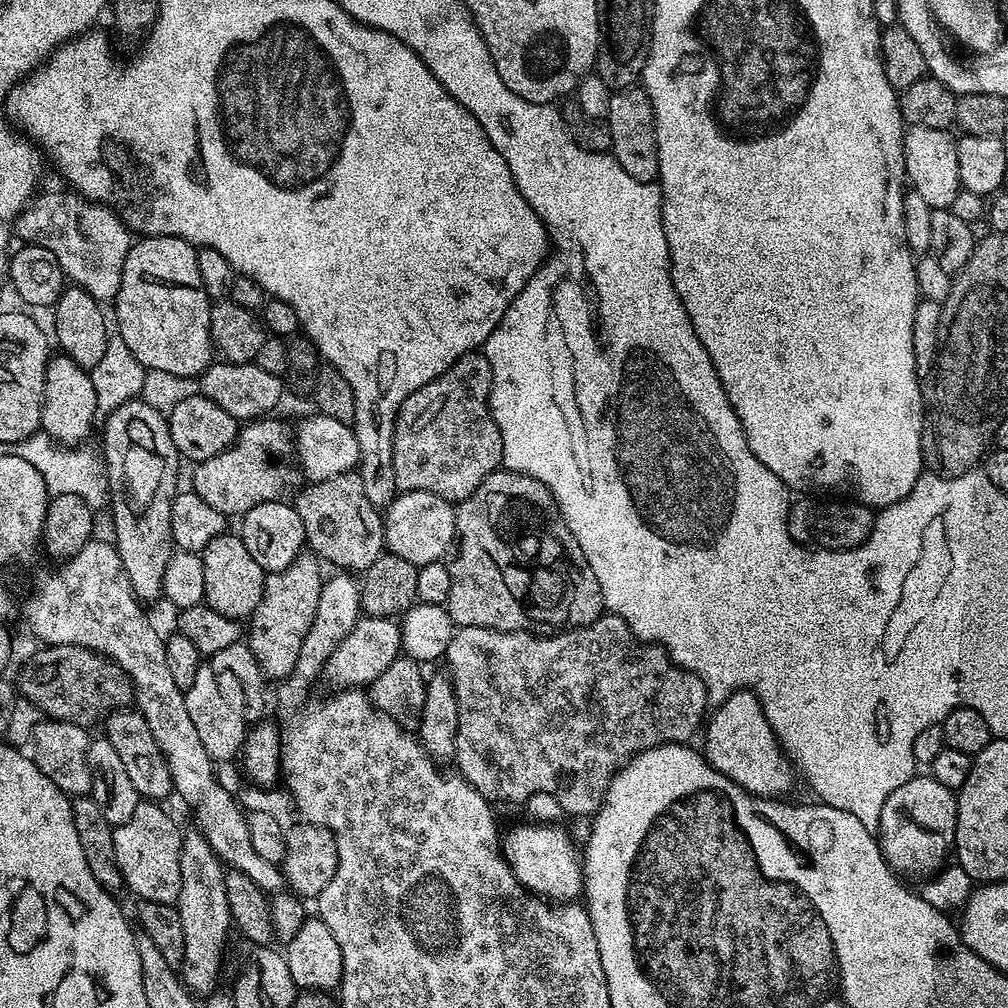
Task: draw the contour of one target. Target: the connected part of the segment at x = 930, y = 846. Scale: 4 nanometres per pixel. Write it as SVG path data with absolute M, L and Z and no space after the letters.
M917 774L910 778L910 782L902 782L894 794L886 798L886 802L880 811L880 826L878 839L880 853L893 872L901 877L924 876L931 877L945 867L947 858L953 851L956 842L956 797L957 793L951 788L942 786L931 774Z

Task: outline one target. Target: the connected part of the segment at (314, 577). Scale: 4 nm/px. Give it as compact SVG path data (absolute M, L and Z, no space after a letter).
M305 550L290 562L290 566L286 566L286 570L269 572L264 577L262 602L258 602L246 624L246 643L269 681L283 681L298 662L302 642L310 630L310 622L314 622L314 610L318 610L318 598L324 585L320 568L320 557Z

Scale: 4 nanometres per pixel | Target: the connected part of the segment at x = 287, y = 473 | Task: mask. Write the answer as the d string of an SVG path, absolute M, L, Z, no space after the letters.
M261 418L258 420L247 421L237 431L236 441L226 450L214 454L214 458L206 458L195 465L192 472L191 491L202 498L202 502L207 502L209 506L214 506L225 518L243 517L245 512L249 512L254 506L262 502L279 500L287 497L287 492L293 491L292 484L299 485L302 480L302 472L298 467L298 457L296 455L296 445L294 443L294 432L291 427L287 428L276 418Z

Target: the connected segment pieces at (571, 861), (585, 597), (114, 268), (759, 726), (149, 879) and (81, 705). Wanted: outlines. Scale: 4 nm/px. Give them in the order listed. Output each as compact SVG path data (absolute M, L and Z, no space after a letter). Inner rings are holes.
M520 824L502 836L502 855L521 886L552 902L572 902L584 890L581 853L564 828L552 824Z
M507 470L491 472L478 486L470 498L459 501L455 505L456 510L456 539L454 541L454 555L447 561L450 574L450 592L446 603L448 613L456 628L469 628L470 626L482 626L499 632L534 632L541 630L567 630L569 628L582 628L593 624L601 616L605 615L604 599L602 598L602 586L598 586L598 578L594 578L594 570L586 562L574 534L566 526L566 522L556 511L556 503L546 486L526 474L518 474Z
M71 190L63 191L41 191L29 203L28 207L16 217L15 239L20 240L25 245L33 244L50 250L50 254L54 254L58 266L64 271L65 277L75 287L85 288L95 300L101 302L115 301L118 286L122 284L122 266L126 262L126 254L132 249L134 243L133 233L120 221L120 215L106 207L105 204L94 204Z
M747 690L732 692L722 703L715 705L713 712L716 713L707 717L706 727L703 729L704 759L723 776L730 778L738 787L745 788L753 796L787 797L787 792L792 788L794 768L776 741L776 735L766 722L766 716L755 694Z
M141 802L138 810L130 814L127 822L115 825L112 830L114 854L129 893L132 891L140 900L176 904L182 886L182 828L179 828L160 808L163 807L156 802Z
M49 644L41 649L25 662L18 692L47 719L91 729L92 724L107 720L111 712L127 709L133 703L130 678L107 656L73 644Z

